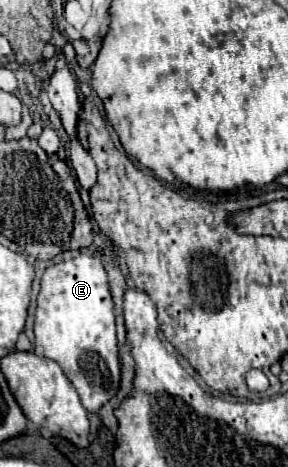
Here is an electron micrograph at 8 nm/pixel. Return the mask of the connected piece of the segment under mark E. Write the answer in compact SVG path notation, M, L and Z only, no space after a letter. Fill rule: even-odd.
M77 254L69 260L49 266L41 276L41 290L37 296L35 310L35 354L55 360L67 378L73 382L81 396L81 404L87 412L99 412L99 408L115 396L119 384L119 356L117 356L117 336L113 318L113 298L109 294L107 272L95 256Z

